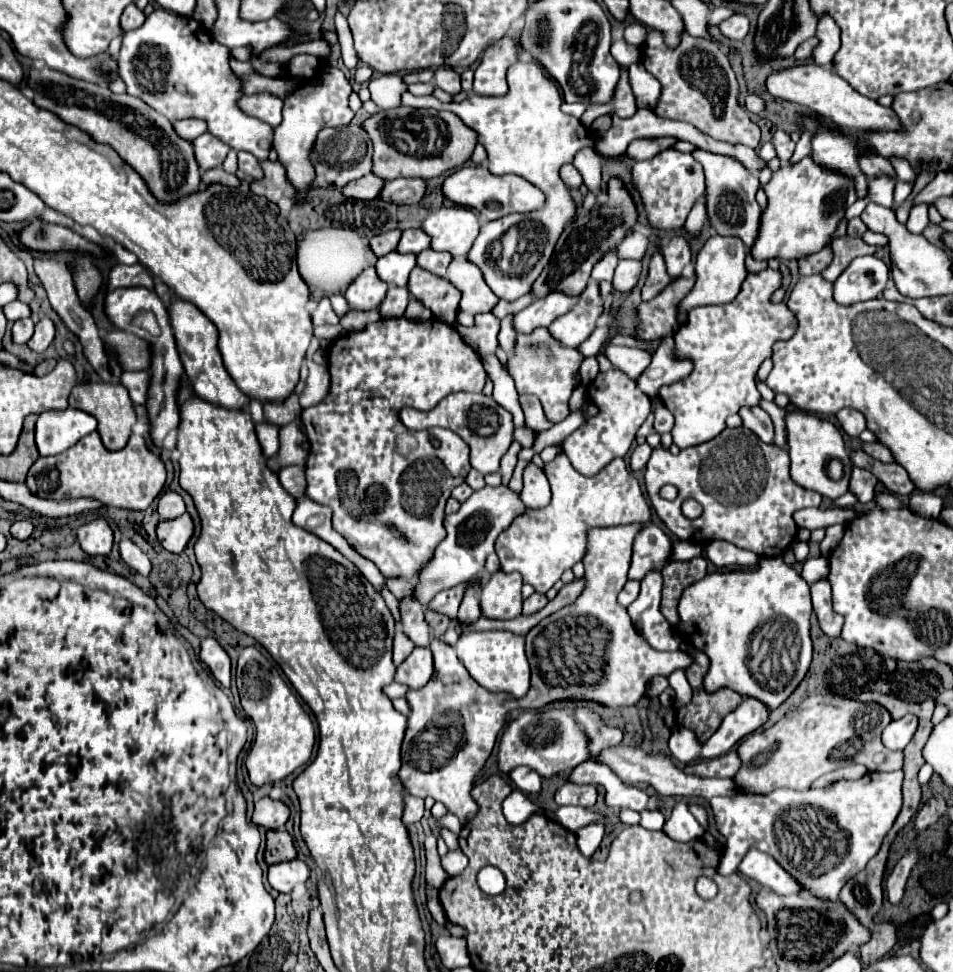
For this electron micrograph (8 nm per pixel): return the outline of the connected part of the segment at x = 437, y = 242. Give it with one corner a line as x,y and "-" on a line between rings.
463,206
439,208
425,218
423,230
431,236
433,250
447,250
455,258
465,258
479,234
479,218

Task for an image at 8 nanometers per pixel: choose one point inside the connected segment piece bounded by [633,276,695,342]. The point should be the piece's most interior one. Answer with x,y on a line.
656,318

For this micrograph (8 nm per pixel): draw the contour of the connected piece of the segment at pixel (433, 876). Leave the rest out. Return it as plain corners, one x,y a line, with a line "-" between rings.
427,836
425,838
425,878
429,884
433,884
435,888
441,888
445,884
445,880
449,878
447,872
443,870
441,862
439,862
439,854
437,854
437,836

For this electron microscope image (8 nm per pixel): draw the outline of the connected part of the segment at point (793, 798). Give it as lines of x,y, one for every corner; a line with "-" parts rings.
903,770
897,772
867,772
859,780
839,780
825,788
809,790
773,790
765,796
737,796
723,798
717,796
711,800
711,808
717,820
719,832
725,836
725,852
721,858
719,872
735,872
743,858
743,850
757,848
771,854
789,874
793,874
807,892
825,900
837,900
841,888
853,874
861,872
867,862
877,854
885,834
891,830
899,810
901,810
901,784

